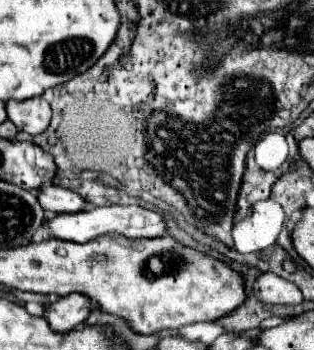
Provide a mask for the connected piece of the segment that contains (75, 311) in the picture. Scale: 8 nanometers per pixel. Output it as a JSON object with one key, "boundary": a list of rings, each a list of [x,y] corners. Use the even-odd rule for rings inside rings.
{"boundary":[[[70,293],[66,297],[56,299],[56,303],[44,305],[44,319],[56,333],[76,329],[86,321],[88,313],[90,313],[90,301],[80,293]]]}

